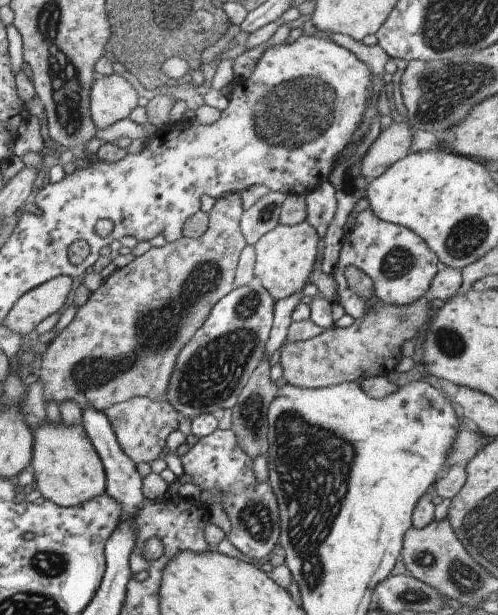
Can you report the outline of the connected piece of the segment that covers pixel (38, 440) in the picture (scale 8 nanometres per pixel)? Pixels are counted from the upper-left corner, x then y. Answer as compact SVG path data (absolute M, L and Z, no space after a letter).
M31 416L28 427L32 431L32 457L29 470L40 495L45 500L62 507L74 507L105 493L105 471L83 425L72 423L66 426L61 419L58 424L51 423L47 419L40 424Z

